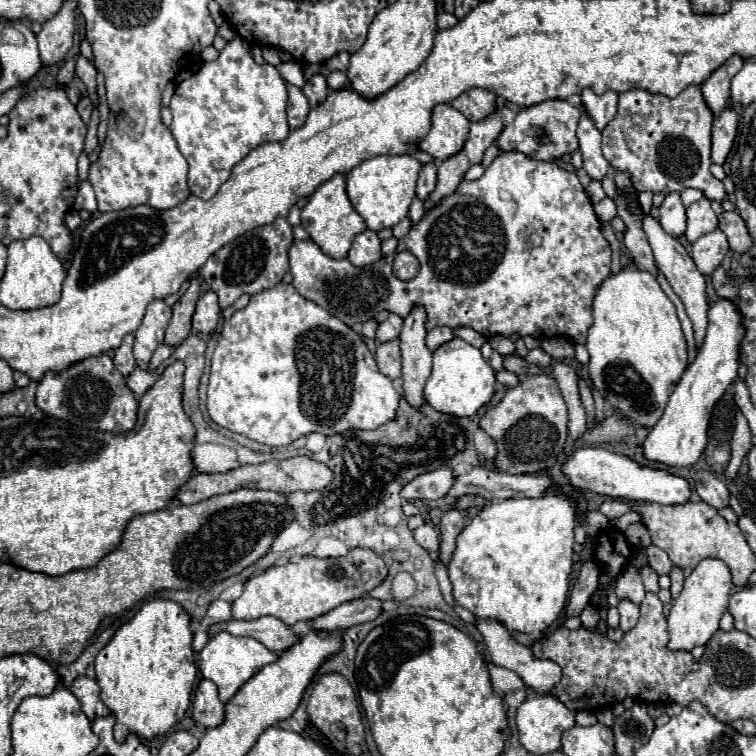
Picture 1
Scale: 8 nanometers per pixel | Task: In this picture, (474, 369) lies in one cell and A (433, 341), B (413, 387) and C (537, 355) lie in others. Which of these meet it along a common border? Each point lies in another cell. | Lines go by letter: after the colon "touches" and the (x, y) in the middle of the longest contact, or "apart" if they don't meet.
A: touches (444, 343)
B: touches (427, 378)
C: apart

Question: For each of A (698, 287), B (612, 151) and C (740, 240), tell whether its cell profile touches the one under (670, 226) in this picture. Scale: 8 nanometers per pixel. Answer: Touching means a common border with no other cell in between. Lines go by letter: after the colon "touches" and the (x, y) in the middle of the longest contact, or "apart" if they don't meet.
A: touches (665, 230)
B: touches (673, 191)
C: apart

